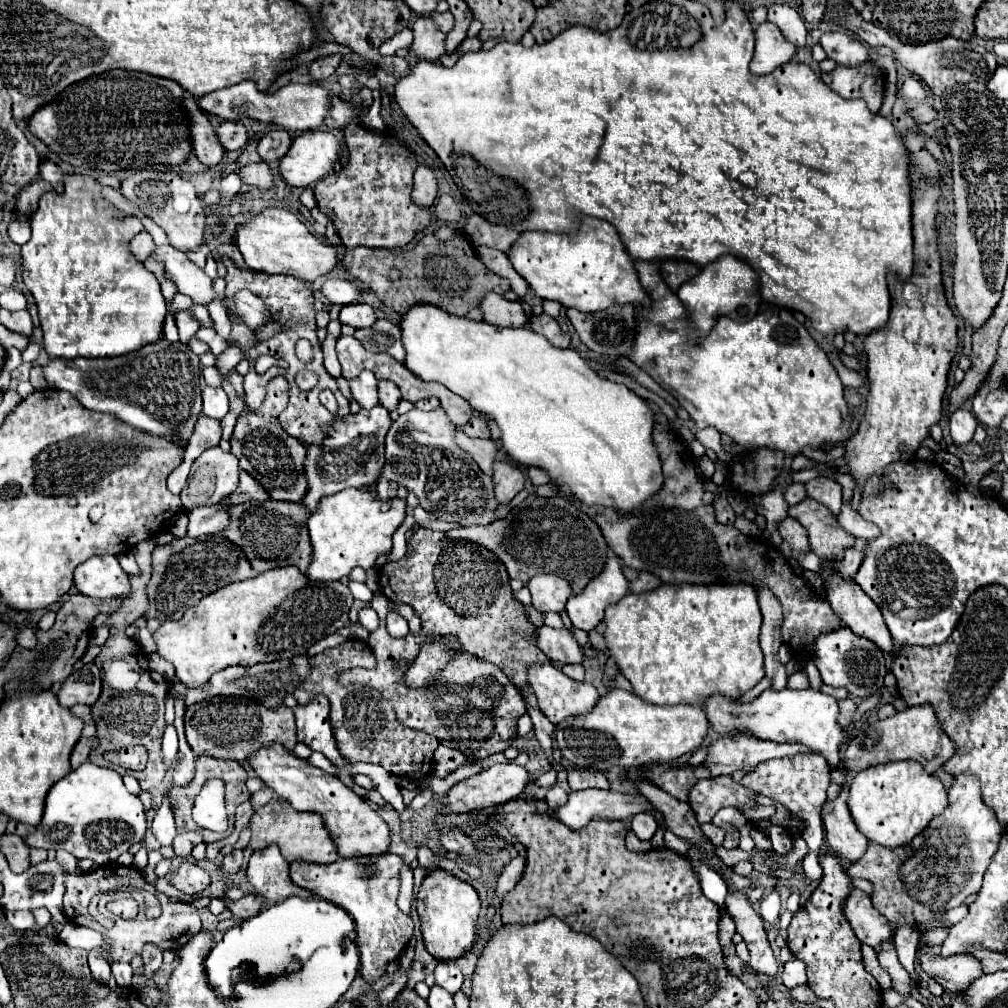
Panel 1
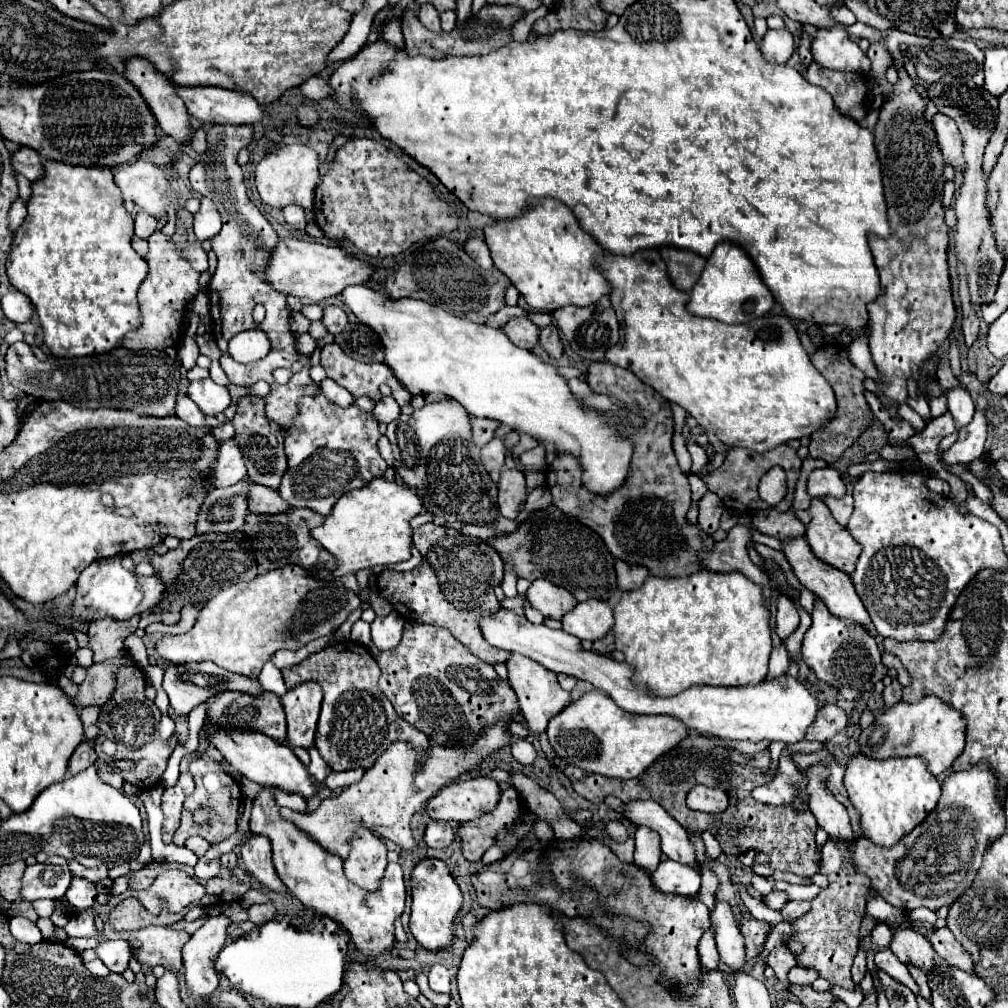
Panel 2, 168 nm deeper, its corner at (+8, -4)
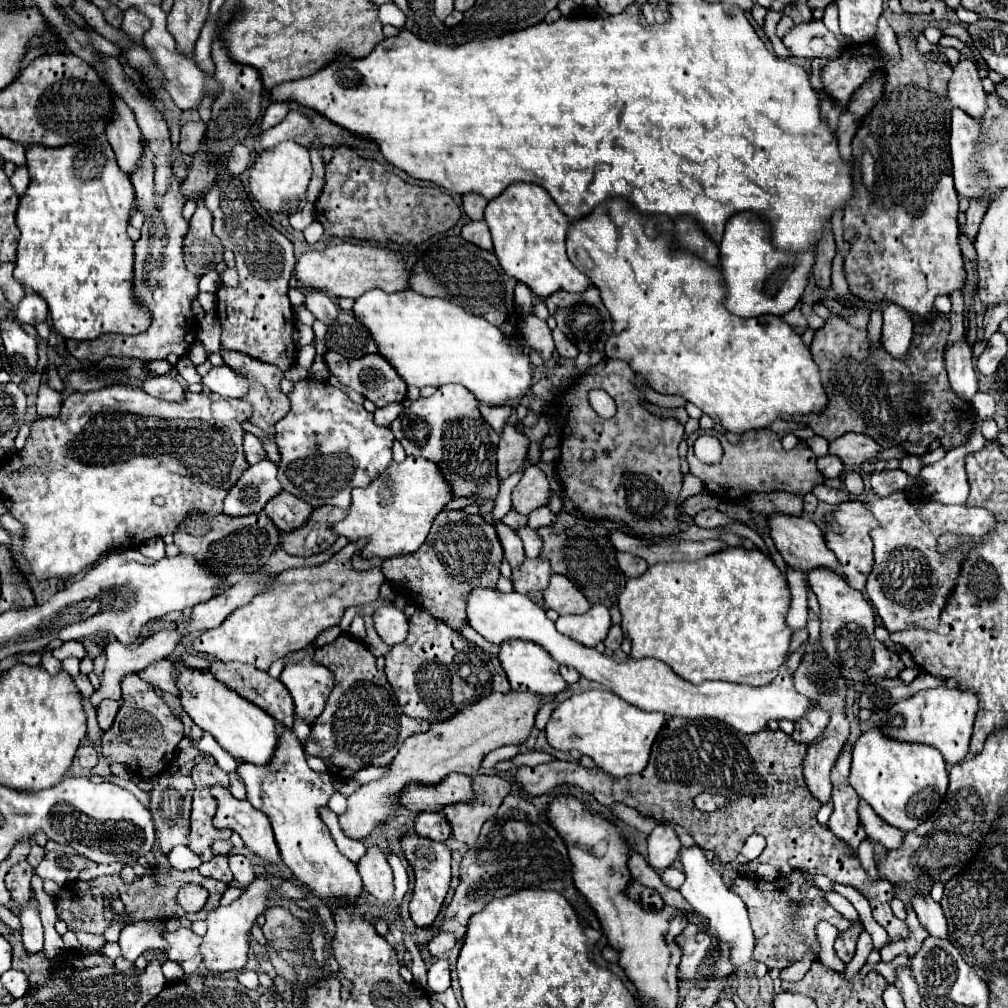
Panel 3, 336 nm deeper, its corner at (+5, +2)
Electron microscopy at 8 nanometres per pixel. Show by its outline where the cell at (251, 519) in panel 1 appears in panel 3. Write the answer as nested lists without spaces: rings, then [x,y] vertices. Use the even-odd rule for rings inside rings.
[[[336,506],[314,508],[308,524],[292,532],[282,532],[280,548],[286,550],[290,556],[312,556],[318,552],[326,552],[338,538],[330,528],[344,516],[346,512]]]

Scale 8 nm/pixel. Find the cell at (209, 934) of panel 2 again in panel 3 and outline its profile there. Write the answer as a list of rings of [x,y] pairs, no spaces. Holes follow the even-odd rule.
[[[254,878],[254,882],[244,890],[244,894],[234,900],[230,906],[218,906],[214,910],[208,912],[208,930],[202,938],[202,944],[200,944],[200,954],[202,954],[202,962],[206,966],[208,972],[212,974],[222,974],[222,972],[232,972],[232,970],[240,970],[244,968],[246,960],[248,960],[248,932],[252,928],[252,924],[256,922],[256,916],[258,914],[264,914],[266,912],[266,898],[270,896],[272,892],[272,886],[268,884],[266,878]]]

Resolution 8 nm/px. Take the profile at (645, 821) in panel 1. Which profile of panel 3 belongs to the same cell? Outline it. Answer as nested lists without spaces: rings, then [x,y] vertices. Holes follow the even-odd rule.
[[[658,824],[648,836],[648,864],[650,864],[650,868],[654,868],[656,872],[668,868],[676,860],[680,848],[682,848],[682,844],[680,844],[676,832],[670,826]]]

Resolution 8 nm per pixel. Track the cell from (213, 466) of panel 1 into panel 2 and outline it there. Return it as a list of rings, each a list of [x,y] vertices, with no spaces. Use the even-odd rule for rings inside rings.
[[[227,440],[219,448],[219,458],[215,462],[215,472],[213,472],[213,486],[233,486],[239,480],[243,480],[247,474],[243,454],[237,446],[237,442]]]

